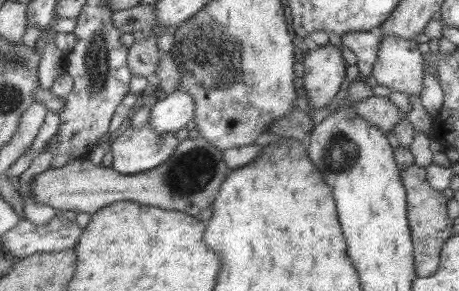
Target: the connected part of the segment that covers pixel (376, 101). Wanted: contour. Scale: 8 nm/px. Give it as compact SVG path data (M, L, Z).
M370 96L362 101L352 102L355 112L383 134L390 133L406 113L394 107L387 96Z

